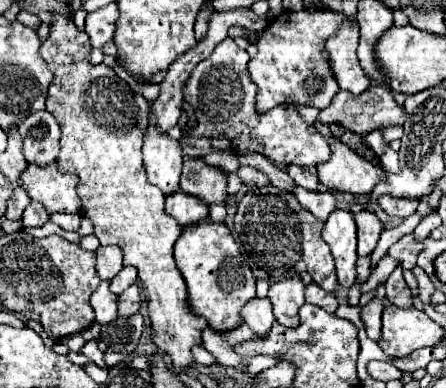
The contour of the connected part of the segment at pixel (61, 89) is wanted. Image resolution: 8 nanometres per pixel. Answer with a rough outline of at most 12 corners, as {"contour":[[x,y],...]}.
{"contour":[[56,16],[40,56],[58,166],[124,252],[178,372],[208,322],[174,264],[180,224],[148,182],[148,102]]}

